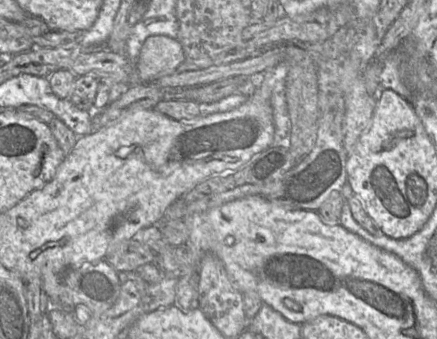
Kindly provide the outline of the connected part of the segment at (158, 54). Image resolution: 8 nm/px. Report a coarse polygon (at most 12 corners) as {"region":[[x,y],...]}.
{"region":[[150,36],[136,81],[154,83],[185,61],[181,44]]}

